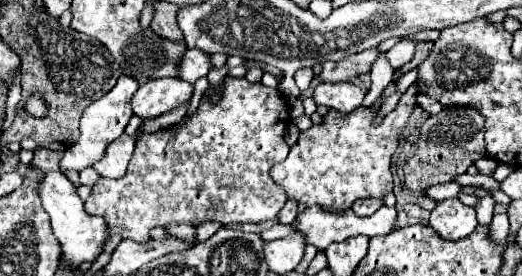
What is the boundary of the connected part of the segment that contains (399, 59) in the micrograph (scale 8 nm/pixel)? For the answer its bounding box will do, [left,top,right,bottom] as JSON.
[385,39,415,69]

